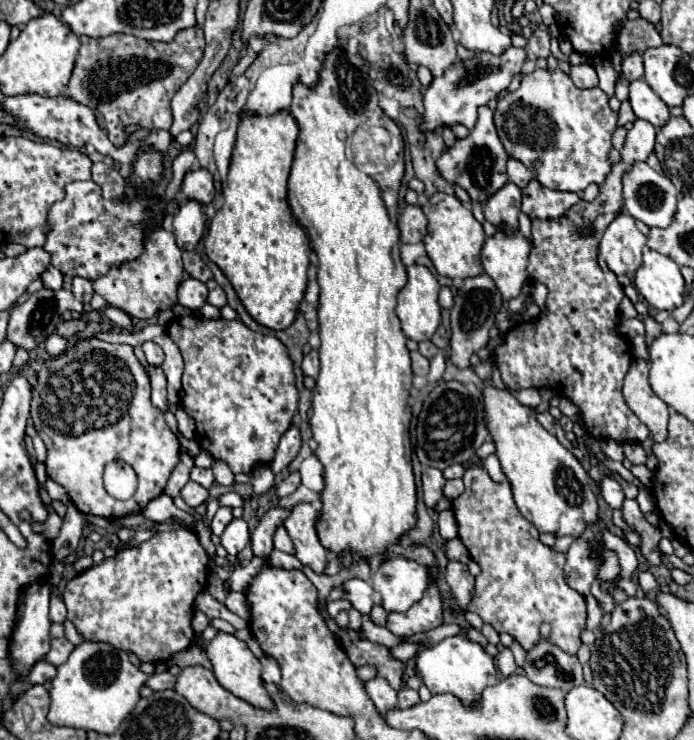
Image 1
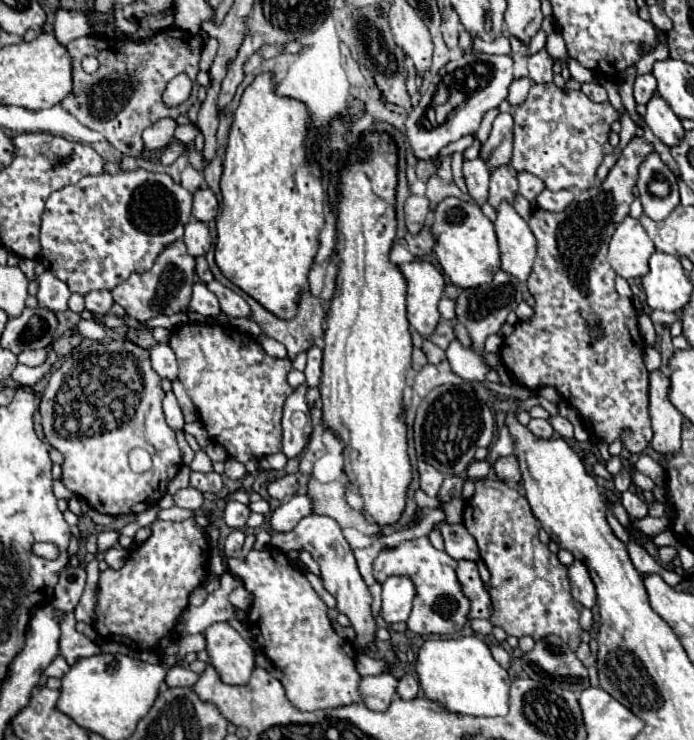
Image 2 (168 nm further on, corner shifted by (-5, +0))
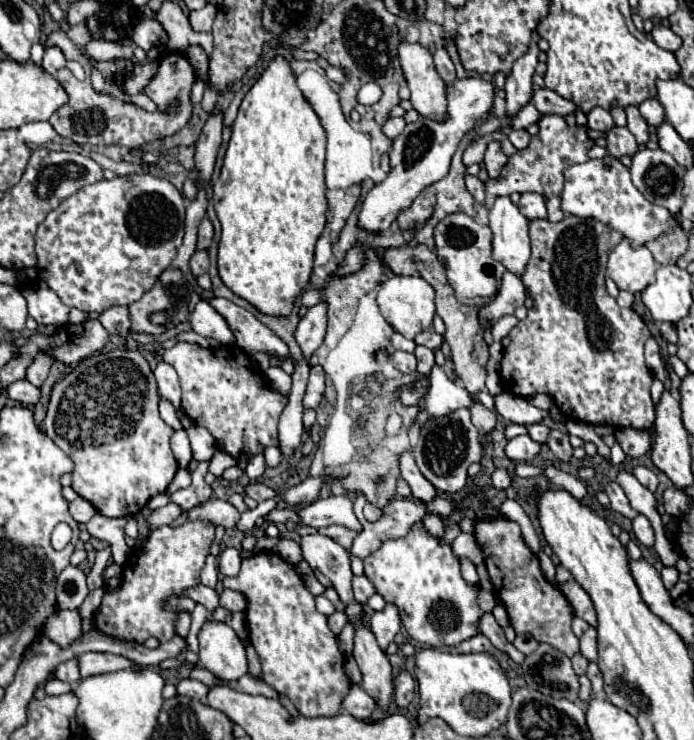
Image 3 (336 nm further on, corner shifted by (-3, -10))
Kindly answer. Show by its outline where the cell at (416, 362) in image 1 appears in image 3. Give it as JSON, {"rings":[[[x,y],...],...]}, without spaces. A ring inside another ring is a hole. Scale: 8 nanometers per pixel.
{"rings":[[[393,352],[389,356],[389,360],[395,364],[395,368],[399,368],[403,374],[415,374],[417,372],[417,358],[415,354],[409,352]]]}

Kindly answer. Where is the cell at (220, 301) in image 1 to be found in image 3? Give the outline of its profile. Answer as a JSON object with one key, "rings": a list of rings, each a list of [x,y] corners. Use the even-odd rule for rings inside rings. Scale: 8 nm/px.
{"rings":[[[211,298],[209,304],[227,320],[229,328],[237,338],[237,344],[247,354],[253,356],[257,352],[267,352],[267,354],[279,354],[281,358],[289,356],[287,344],[281,338],[275,338],[275,334],[271,334],[271,330],[245,308],[225,298]]]}

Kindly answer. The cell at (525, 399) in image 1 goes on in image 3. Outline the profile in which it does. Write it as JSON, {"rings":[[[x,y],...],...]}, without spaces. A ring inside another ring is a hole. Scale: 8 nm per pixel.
{"rings":[[[358,493],[357,497],[359,498],[354,502],[353,510],[358,520],[362,523],[363,530],[361,530],[359,536],[355,538],[353,548],[351,548],[351,554],[359,556],[359,558],[365,558],[367,554],[371,554],[373,550],[377,550],[377,548],[379,548],[383,542],[387,542],[387,540],[403,538],[417,522],[423,522],[423,518],[425,518],[427,514],[437,514],[437,516],[443,516],[443,518],[445,518],[445,516],[449,516],[449,514],[453,512],[453,504],[449,502],[449,500],[443,500],[443,498],[439,497],[435,497],[435,500],[429,502],[429,504],[417,504],[417,502],[413,502],[413,500],[407,500],[407,498],[395,498],[395,500],[389,502],[389,506],[385,508],[385,514],[383,514],[377,522],[368,522],[363,515],[366,500],[361,493]]]}

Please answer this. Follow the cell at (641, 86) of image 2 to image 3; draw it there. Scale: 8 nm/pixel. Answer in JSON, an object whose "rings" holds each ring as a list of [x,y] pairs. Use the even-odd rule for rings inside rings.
{"rings":[[[647,98],[645,102],[641,102],[639,112],[649,126],[659,126],[659,122],[663,122],[663,106],[657,98]]]}

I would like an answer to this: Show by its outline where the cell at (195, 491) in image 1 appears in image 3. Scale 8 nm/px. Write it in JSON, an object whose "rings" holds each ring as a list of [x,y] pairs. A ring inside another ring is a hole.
{"rings":[[[169,502],[167,506],[163,506],[159,510],[153,510],[153,514],[149,516],[149,526],[151,526],[151,530],[155,530],[159,526],[169,526],[181,514],[183,514],[183,508],[177,506],[175,502]]]}

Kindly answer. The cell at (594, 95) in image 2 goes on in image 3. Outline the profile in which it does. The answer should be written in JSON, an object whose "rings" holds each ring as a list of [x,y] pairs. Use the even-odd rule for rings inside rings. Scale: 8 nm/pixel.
{"rings":[[[595,106],[595,108],[587,114],[587,126],[589,126],[591,130],[611,130],[615,124],[613,124],[613,118],[611,118],[609,110]]]}

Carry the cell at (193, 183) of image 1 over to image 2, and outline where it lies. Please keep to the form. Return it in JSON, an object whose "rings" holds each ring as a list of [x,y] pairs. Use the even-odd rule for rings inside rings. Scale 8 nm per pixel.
{"rings":[[[199,188],[193,194],[193,216],[199,222],[209,222],[217,216],[217,198],[209,188]]]}

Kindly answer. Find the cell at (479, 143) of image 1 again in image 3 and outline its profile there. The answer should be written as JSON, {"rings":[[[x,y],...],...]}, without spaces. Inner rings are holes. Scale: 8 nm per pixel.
{"rings":[[[511,130],[509,140],[517,150],[523,150],[527,146],[527,142],[531,140],[531,134],[527,130]]]}

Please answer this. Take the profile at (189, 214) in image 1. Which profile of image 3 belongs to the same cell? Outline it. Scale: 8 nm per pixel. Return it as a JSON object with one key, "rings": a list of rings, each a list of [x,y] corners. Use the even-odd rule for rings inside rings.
{"rings":[[[197,250],[197,252],[191,256],[191,260],[189,260],[189,268],[191,268],[191,272],[193,272],[195,276],[205,274],[205,272],[209,270],[209,254],[207,254],[207,250]]]}

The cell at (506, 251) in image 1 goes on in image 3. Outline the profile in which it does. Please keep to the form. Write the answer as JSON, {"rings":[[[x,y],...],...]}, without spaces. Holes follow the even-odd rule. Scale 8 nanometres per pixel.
{"rings":[[[497,198],[489,212],[489,228],[493,230],[493,258],[509,272],[521,276],[529,262],[529,220],[507,198]]]}

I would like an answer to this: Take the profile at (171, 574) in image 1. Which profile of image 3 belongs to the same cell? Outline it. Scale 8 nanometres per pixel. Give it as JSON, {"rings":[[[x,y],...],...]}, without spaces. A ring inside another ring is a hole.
{"rings":[[[185,522],[177,528],[161,526],[153,530],[141,550],[137,550],[121,566],[121,586],[107,590],[103,602],[93,618],[93,624],[99,632],[143,644],[147,638],[157,638],[167,642],[175,634],[177,614],[163,608],[163,602],[171,596],[183,596],[187,588],[199,584],[199,572],[209,554],[215,528],[203,522]]]}

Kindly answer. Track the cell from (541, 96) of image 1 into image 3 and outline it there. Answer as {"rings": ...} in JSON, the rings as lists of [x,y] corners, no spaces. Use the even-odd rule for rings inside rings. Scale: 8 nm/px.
{"rings":[[[541,114],[537,126],[539,126],[539,130],[531,138],[529,146],[509,158],[507,166],[503,168],[503,172],[497,180],[485,182],[485,190],[489,196],[497,198],[497,196],[509,196],[513,192],[519,192],[519,194],[537,192],[537,194],[543,194],[545,198],[561,196],[565,168],[569,168],[573,164],[583,164],[589,160],[587,152],[595,144],[595,140],[589,138],[587,126],[579,126],[579,124],[569,126],[565,122],[565,118],[559,114]]]}

